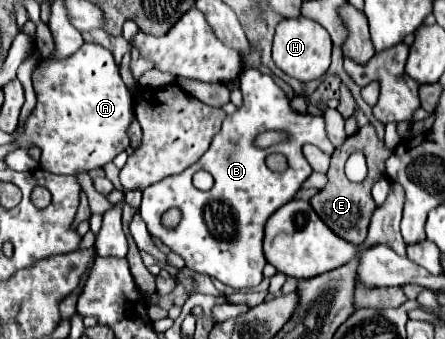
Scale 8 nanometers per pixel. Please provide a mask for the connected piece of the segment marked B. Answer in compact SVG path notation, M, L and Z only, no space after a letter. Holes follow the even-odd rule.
M245 69L243 105L233 115L225 117L223 127L213 137L207 153L183 173L171 175L143 191L139 211L151 237L161 239L173 253L181 255L185 267L193 273L209 275L233 289L259 285L267 263L263 255L263 227L281 205L295 197L303 181L313 173L301 151L305 143L317 145L325 153L335 151L327 137L323 117L295 113L289 107L283 89L277 87L269 75L263 75L257 69ZM269 129L287 131L289 141L267 149L257 147L257 135ZM269 153L283 153L289 159L289 169L285 173L273 173L265 165ZM199 169L205 169L215 177L215 185L209 191L199 191L191 183L193 173ZM171 207L179 207L183 213L177 229L165 229L161 225L161 215Z

